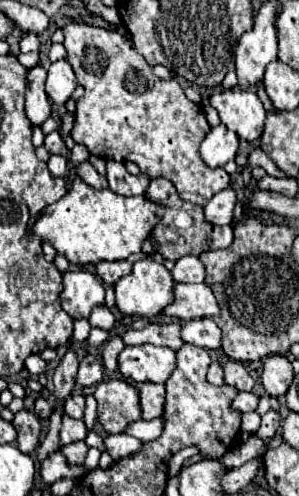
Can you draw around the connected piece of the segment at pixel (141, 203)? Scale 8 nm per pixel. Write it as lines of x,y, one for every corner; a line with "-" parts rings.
78,177
70,185
70,191
56,203
48,205
40,213
32,227
42,241
56,247
58,253
68,257
76,265
94,265
96,261
120,261
132,253
140,253
144,241
152,239
154,229
162,221
162,205
150,201
146,195
124,197
110,189
92,189

